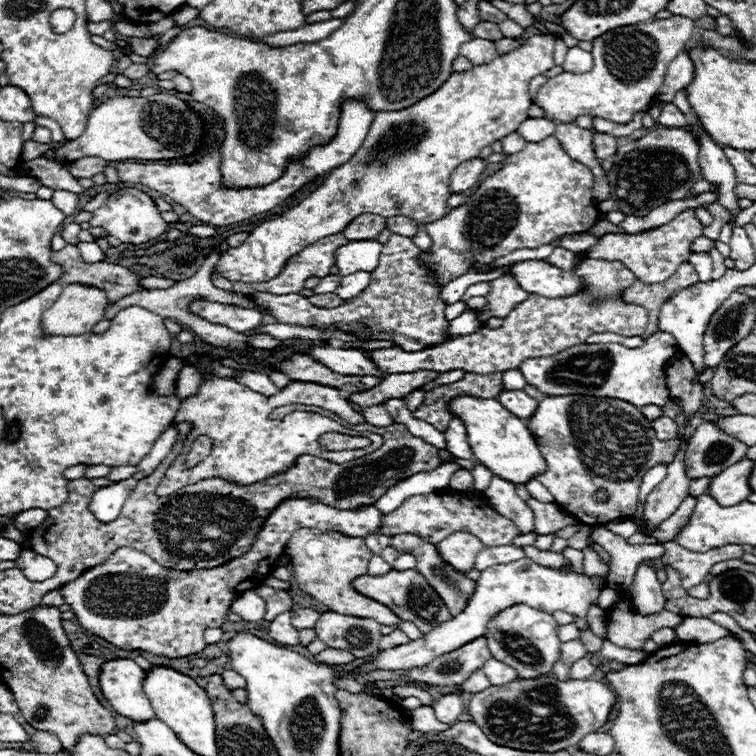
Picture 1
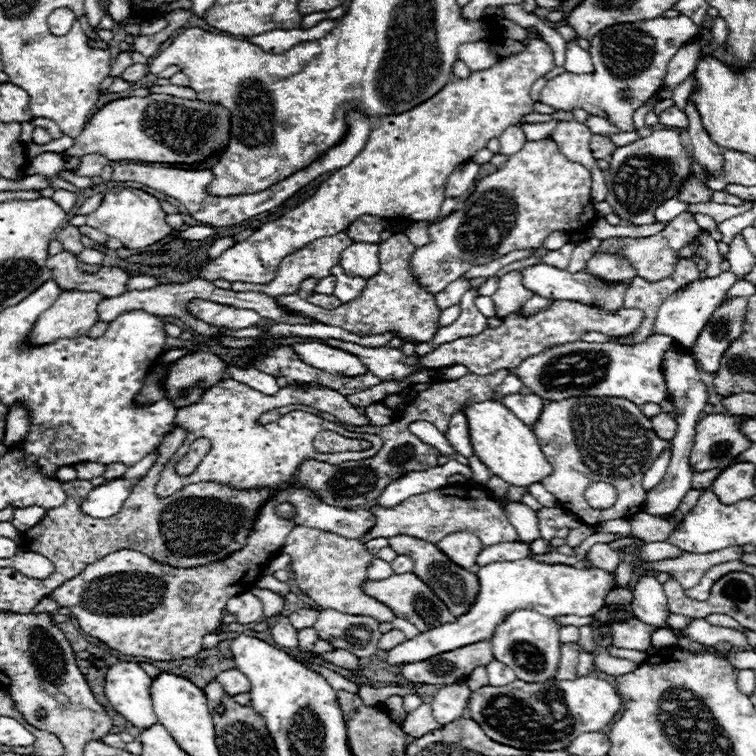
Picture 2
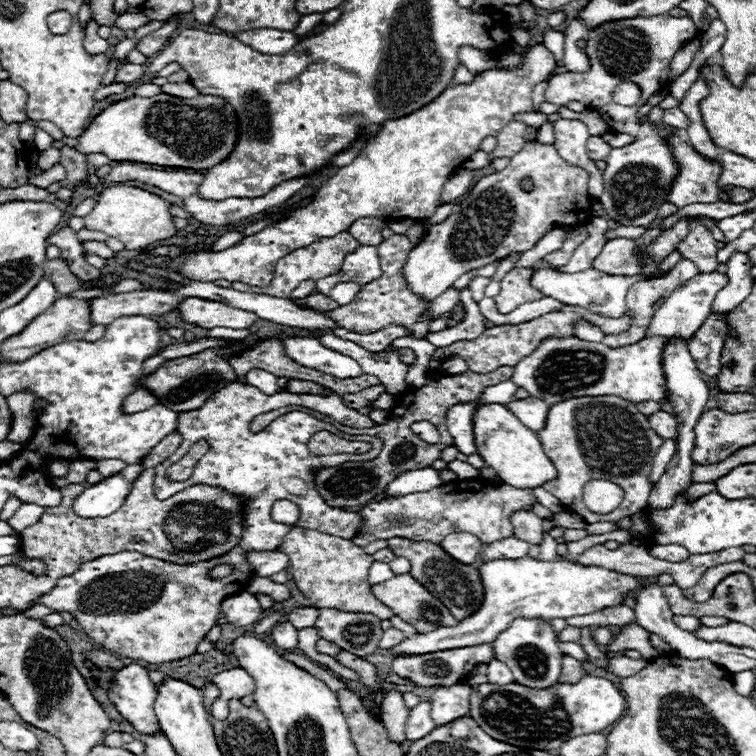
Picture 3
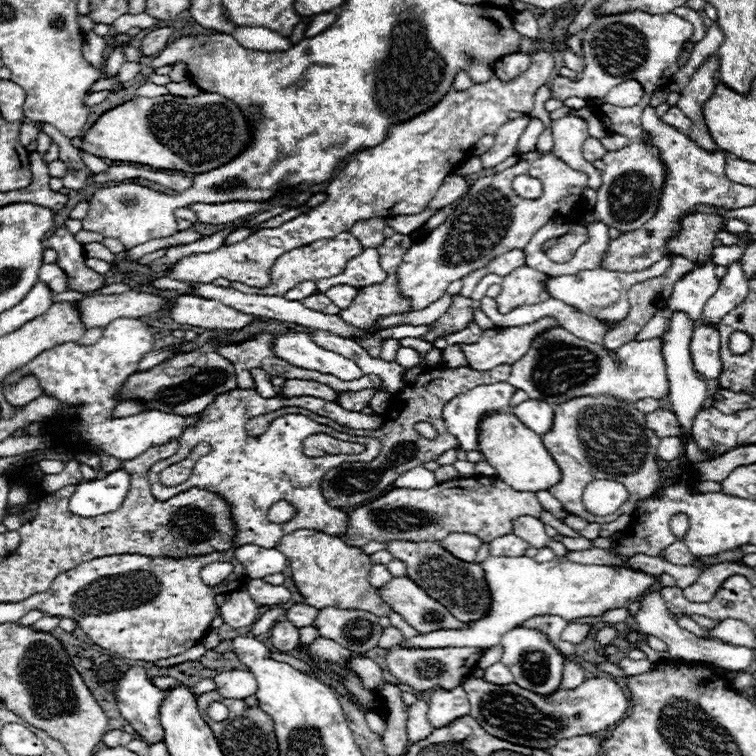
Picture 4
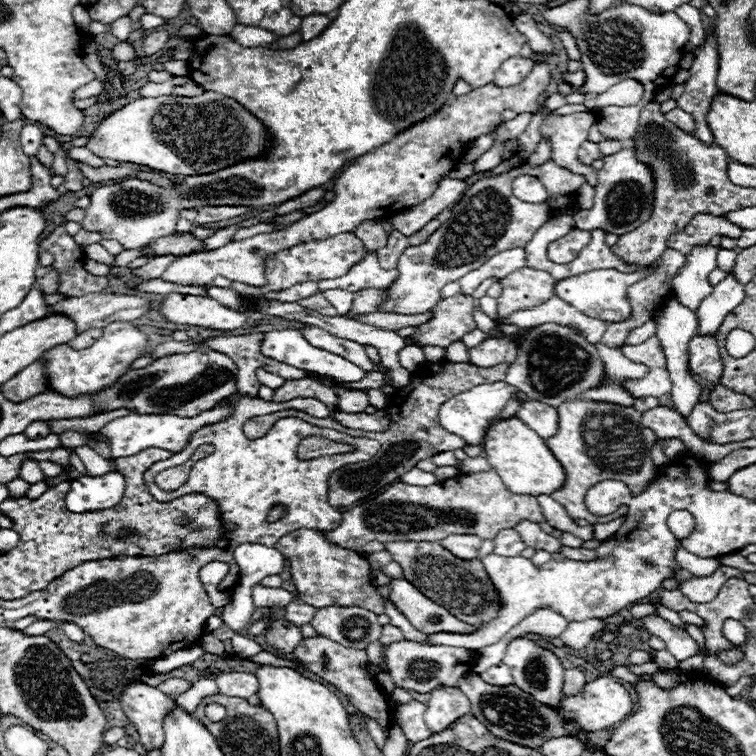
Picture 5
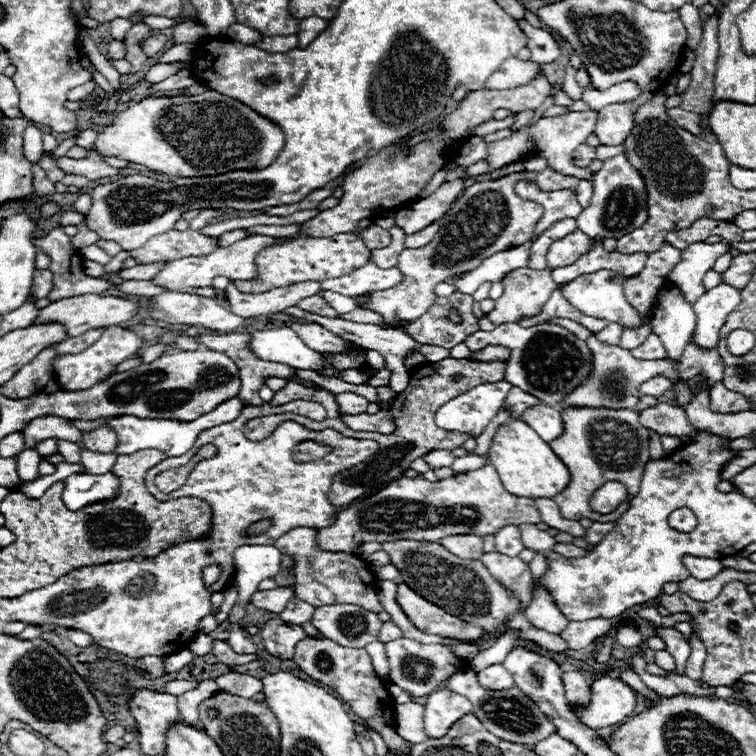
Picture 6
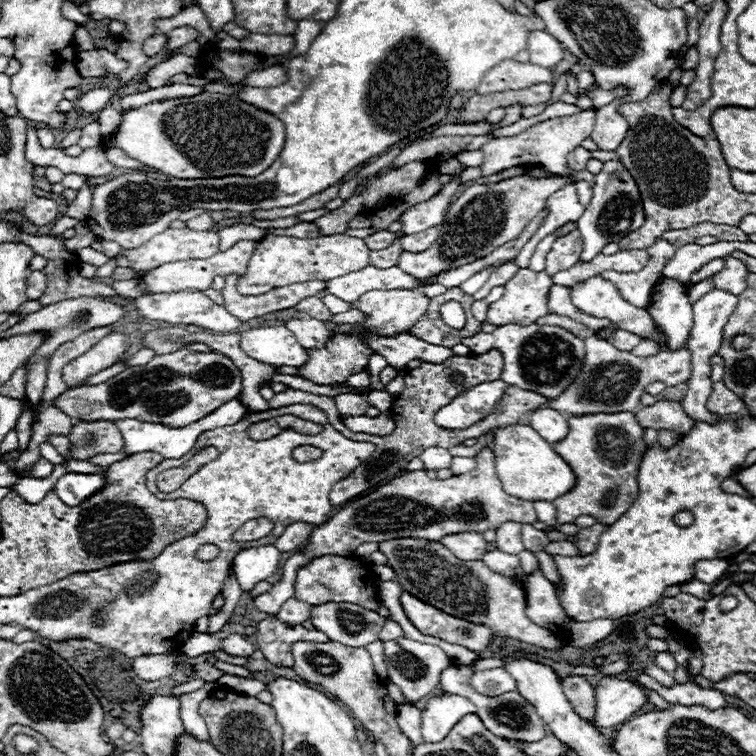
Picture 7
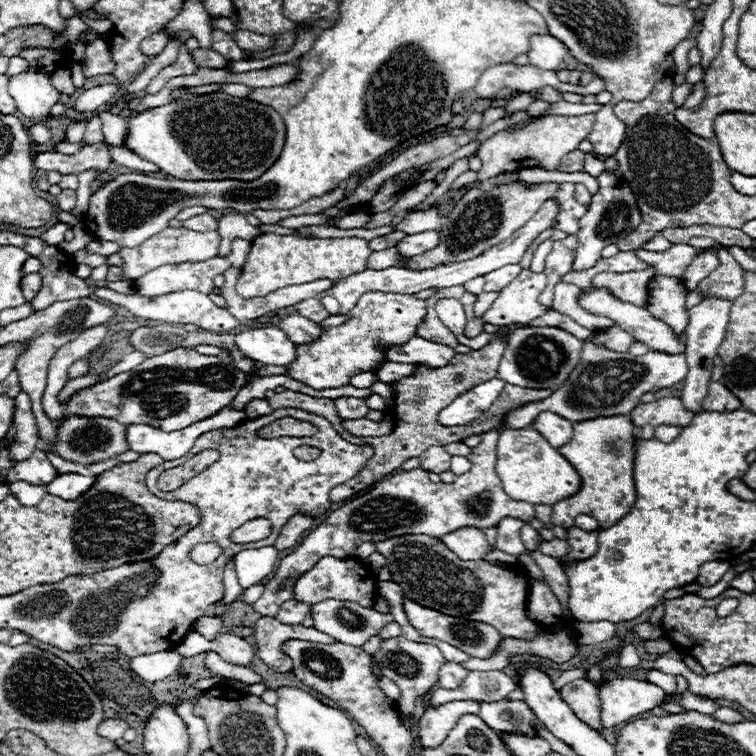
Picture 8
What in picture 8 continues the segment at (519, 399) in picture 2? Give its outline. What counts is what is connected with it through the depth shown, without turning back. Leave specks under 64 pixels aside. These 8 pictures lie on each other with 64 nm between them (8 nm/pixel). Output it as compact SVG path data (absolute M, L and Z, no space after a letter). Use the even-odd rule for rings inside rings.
M542 412L534 420L534 430L538 430L554 448L560 448L572 438L572 424L554 412Z

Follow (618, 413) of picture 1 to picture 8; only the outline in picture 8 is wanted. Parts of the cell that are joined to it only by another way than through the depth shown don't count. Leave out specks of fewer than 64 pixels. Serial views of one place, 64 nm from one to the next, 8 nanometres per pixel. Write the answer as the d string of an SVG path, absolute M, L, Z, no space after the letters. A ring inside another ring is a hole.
M608 416L596 420L572 422L574 434L572 440L560 446L560 454L572 462L576 472L580 472L580 490L554 504L552 526L570 528L578 514L594 516L600 528L610 528L622 516L630 512L636 502L636 486L634 486L634 456L636 456L636 426L630 416Z

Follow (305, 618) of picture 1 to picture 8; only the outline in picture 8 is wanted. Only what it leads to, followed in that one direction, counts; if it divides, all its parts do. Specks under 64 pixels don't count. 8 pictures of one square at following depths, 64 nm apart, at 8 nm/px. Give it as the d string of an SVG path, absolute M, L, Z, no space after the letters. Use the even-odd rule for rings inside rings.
M288 600L280 606L280 612L276 614L276 620L284 622L284 624L302 624L302 620L310 614L310 606L298 600Z

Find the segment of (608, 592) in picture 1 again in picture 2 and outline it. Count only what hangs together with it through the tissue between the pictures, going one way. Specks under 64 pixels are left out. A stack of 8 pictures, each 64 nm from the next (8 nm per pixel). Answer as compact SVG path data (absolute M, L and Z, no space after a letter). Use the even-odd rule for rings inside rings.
M616 588L612 590L606 597L605 605L629 605L632 598L632 591L629 588Z

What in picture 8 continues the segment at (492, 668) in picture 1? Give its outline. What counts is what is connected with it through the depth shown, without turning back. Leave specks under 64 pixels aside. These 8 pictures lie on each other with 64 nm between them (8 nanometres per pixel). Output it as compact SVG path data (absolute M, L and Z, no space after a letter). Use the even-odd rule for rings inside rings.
M492 670L492 672L468 672L462 688L458 690L446 690L446 688L436 688L432 692L430 704L438 706L450 700L502 700L510 692L514 692L518 686L514 678L504 674L502 670Z

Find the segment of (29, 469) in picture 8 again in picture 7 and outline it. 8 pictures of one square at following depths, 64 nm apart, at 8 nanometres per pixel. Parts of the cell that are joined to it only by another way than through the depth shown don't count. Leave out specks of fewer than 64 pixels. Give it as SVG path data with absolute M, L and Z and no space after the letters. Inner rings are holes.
M40 458L36 464L34 464L34 472L32 472L32 478L46 478L50 476L54 470L54 464L48 462L46 458Z

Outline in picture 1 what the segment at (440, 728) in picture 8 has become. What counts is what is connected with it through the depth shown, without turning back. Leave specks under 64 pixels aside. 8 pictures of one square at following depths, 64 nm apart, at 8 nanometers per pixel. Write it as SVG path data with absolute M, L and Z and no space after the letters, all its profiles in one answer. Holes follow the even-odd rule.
M454 688L450 694L444 694L440 700L434 702L434 712L440 722L454 724L458 720L458 716L462 714L462 708L464 708L460 694L462 694L462 690Z

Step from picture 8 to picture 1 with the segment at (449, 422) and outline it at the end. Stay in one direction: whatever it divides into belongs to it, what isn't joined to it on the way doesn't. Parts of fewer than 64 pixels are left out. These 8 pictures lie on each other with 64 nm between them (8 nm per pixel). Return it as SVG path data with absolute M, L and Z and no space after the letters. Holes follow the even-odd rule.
M506 370L502 374L502 382L504 382L504 388L512 388L512 390L522 390L526 386L520 370ZM458 418L450 420L450 426L444 432L446 438L446 450L454 456L454 458L464 458L464 460L474 460L474 454L470 450L468 438L466 438L466 428Z

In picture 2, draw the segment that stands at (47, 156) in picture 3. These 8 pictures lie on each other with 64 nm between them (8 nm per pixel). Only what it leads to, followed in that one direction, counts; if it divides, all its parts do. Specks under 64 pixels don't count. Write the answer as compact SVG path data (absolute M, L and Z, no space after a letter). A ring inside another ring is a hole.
M44 152L44 154L28 160L24 174L26 174L26 176L40 174L40 176L46 176L46 178L54 180L54 178L58 176L58 172L62 172L62 170L64 170L64 160L62 160L62 156L56 154L56 152Z

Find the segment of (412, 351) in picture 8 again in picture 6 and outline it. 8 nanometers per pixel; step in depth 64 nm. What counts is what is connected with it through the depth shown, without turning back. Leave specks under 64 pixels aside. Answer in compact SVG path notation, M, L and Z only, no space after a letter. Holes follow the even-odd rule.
M290 306L290 308L284 308L282 314L288 314L288 316L294 316L294 318L302 318L304 322L316 322L320 324L322 328L330 330L332 334L344 338L344 340L350 340L366 350L376 350L382 354L384 358L384 368L390 370L389 386L394 390L396 394L403 392L408 387L408 370L404 366L404 356L408 350L420 350L428 362L440 362L444 358L448 358L448 350L446 348L440 348L440 346L430 346L430 344L418 344L414 342L406 332L402 330L396 330L396 328L380 328L380 326L374 326L374 324L358 324L358 322L350 322L350 320L342 320L342 318L324 318L324 316L318 316L318 314L310 314L298 306Z

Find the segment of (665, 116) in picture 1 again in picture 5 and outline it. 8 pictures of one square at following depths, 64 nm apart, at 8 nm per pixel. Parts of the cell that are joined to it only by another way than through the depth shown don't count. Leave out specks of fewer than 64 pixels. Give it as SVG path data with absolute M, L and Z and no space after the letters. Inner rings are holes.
M678 107L670 110L670 112L666 112L664 116L666 116L666 120L668 120L668 122L676 124L676 126L678 126L680 130L684 130L684 132L694 132L694 128L696 128L694 118Z

